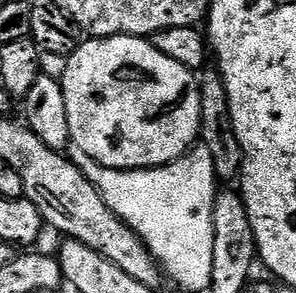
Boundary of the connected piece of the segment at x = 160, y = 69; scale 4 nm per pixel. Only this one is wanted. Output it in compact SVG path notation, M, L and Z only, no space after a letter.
M96 37L87 39L79 46L79 50L66 58L67 65L61 72L63 90L65 91L65 111L69 111L69 131L71 132L71 145L76 149L85 151L89 159L97 159L107 169L155 169L159 165L167 165L182 157L200 140L199 124L201 123L201 95L196 74L190 69L181 67L169 55L161 55L157 47L145 37Z

